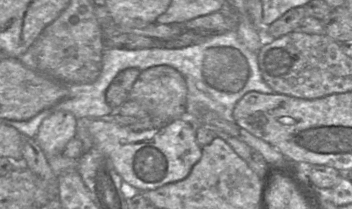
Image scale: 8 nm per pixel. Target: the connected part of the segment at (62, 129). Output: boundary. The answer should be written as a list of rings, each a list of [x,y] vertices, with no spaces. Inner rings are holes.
[[[55,111],[42,121],[35,139],[47,160],[63,153],[67,143],[76,136],[76,123],[76,117],[68,111]]]

